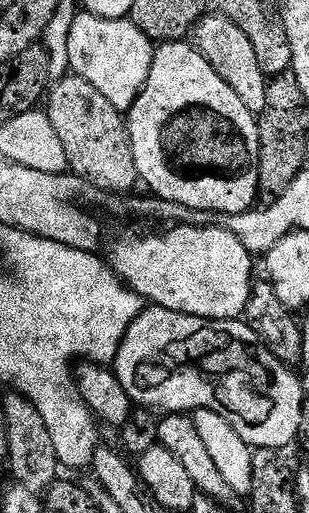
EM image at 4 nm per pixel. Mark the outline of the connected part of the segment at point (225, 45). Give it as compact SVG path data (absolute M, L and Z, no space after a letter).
M209 16L200 22L190 31L189 39L192 41L196 51L236 90L240 102L248 106L248 110L255 114L261 114L265 110L266 90L268 77L260 70L260 62L256 62L256 50L252 50L252 42L248 42L248 34L236 26L236 22L228 22L223 16Z

